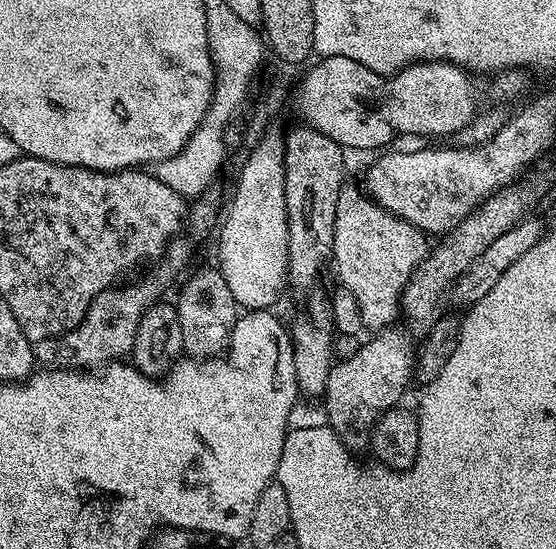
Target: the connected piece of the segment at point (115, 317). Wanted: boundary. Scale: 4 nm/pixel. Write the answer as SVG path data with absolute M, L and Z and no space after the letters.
M172 239L163 250L163 256L158 258L155 270L151 273L151 281L139 281L136 285L127 285L124 289L120 287L112 287L106 289L101 295L97 295L93 299L93 303L89 307L89 311L85 315L85 319L76 329L70 329L68 333L63 334L58 339L50 341L34 342L36 362L43 367L54 367L58 370L69 369L72 371L95 371L100 367L106 367L112 363L118 362L120 359L126 358L133 347L133 339L137 339L137 323L141 323L143 312L152 303L160 300L164 296L163 293L167 289L167 284L182 271L187 261L191 257L191 245L187 241L179 241L180 239Z

